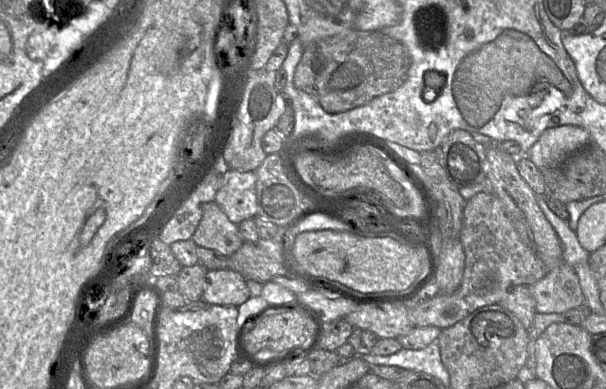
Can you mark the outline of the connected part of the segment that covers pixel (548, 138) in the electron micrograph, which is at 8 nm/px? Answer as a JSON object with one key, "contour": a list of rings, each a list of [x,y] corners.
{"contour":[[[565,125],[547,128],[527,156],[541,171],[549,171],[590,143],[589,133],[581,127]]]}

